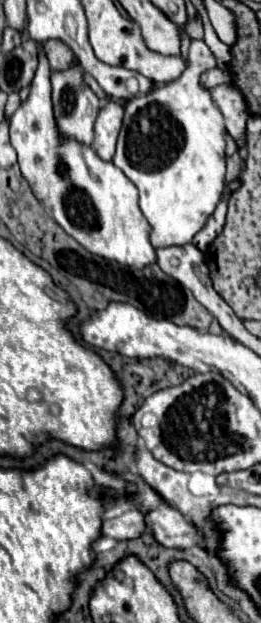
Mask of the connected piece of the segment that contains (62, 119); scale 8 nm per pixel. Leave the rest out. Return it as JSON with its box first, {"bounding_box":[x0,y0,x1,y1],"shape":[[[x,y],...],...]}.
{"bounding_box":[51,66,99,146],"shape":[[[77,66],[65,70],[65,72],[51,72],[51,84],[53,84],[53,112],[57,130],[63,138],[71,138],[79,144],[91,146],[93,142],[93,122],[99,112],[99,98],[95,92],[83,82],[81,70]]]}

